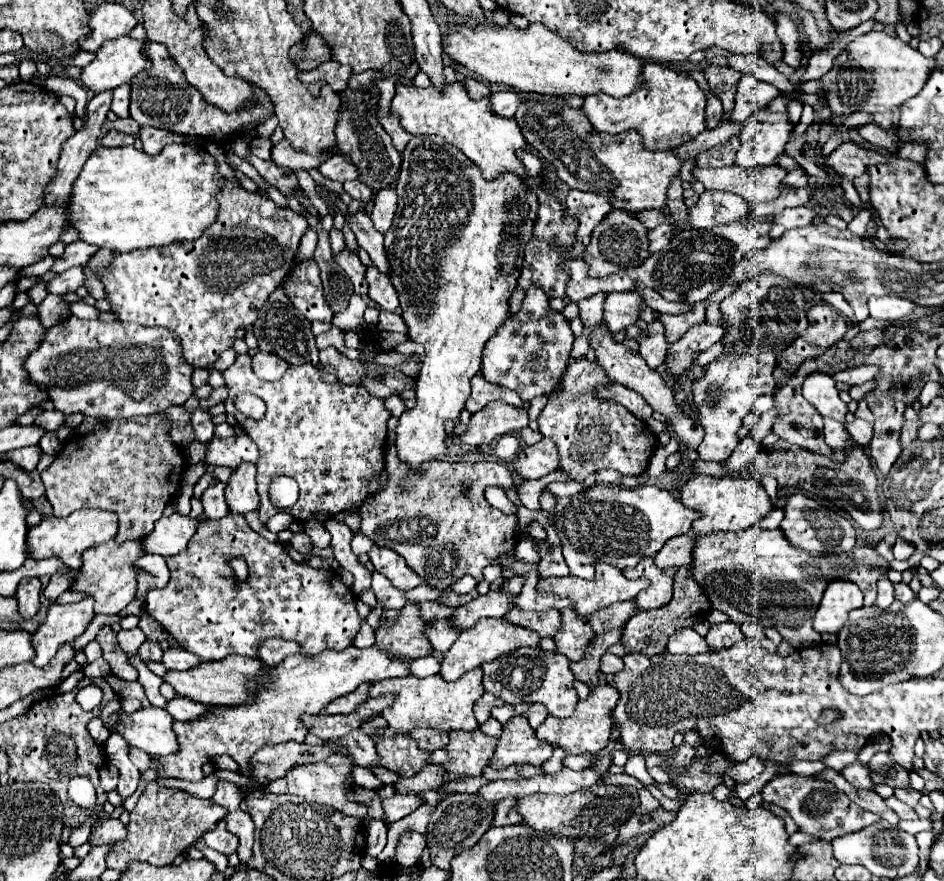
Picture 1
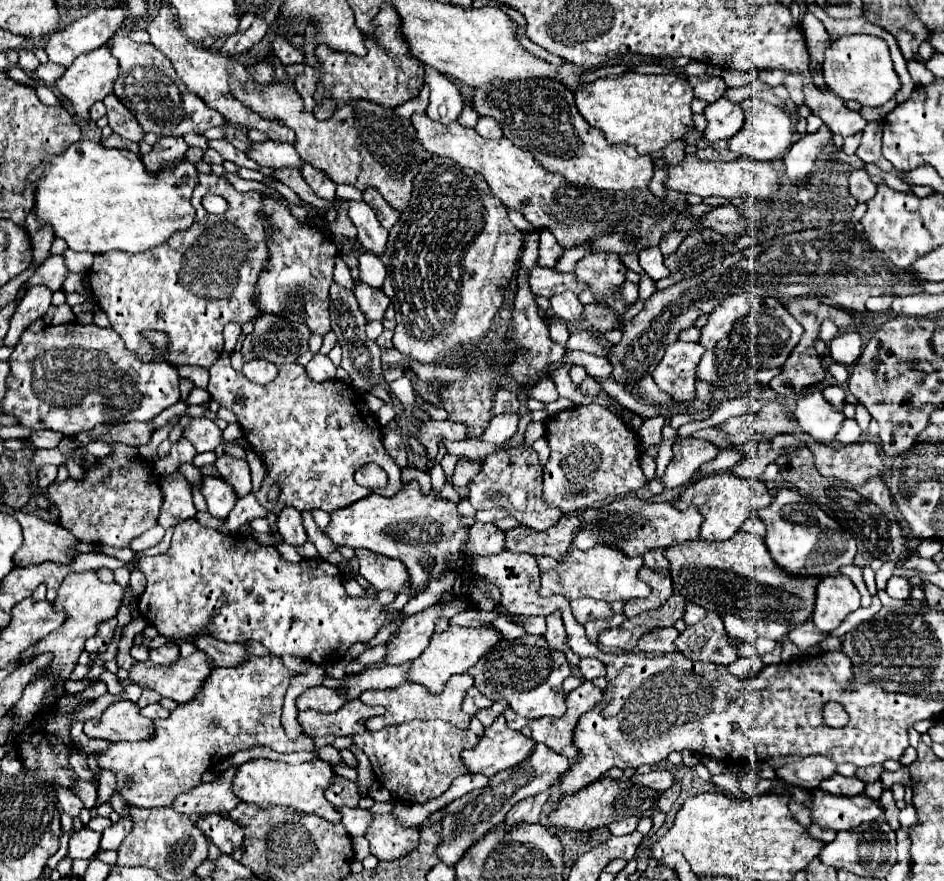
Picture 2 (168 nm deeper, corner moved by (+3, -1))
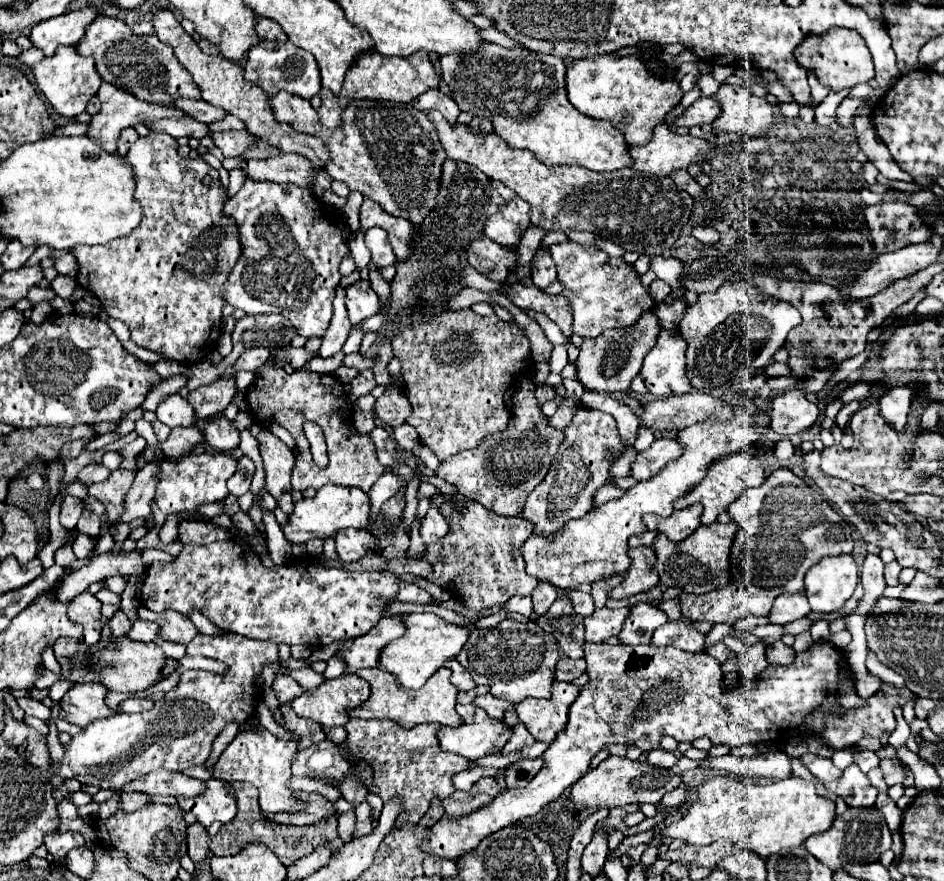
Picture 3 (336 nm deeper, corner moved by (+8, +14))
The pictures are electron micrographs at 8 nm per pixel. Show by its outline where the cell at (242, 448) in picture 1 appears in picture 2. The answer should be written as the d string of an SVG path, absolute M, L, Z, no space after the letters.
M193 418L191 424L183 430L183 434L191 440L197 452L215 450L223 442L223 432L209 418Z

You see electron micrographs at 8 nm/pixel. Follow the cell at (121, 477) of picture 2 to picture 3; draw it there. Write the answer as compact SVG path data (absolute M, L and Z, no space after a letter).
M116 469L104 483L94 483L88 487L90 497L96 497L104 503L110 523L114 523L116 517L124 513L124 493L128 493L132 481L134 481L134 471Z

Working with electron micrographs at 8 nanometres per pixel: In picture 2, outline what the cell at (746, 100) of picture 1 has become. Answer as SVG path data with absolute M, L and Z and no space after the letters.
M721 98L705 108L707 128L703 132L703 138L707 142L715 140L729 140L743 124L743 108L737 102L731 102L729 98Z

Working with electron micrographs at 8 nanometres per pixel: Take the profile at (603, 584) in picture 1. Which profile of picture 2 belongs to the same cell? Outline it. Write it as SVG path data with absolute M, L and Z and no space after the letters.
M595 546L587 552L581 550L569 550L559 562L549 560L549 556L537 558L541 568L541 596L553 596L561 594L569 600L577 598L595 598L605 602L627 602L631 598L645 598L651 594L649 584L641 582L637 578L637 570L643 566L641 558L627 558L615 548L609 546Z

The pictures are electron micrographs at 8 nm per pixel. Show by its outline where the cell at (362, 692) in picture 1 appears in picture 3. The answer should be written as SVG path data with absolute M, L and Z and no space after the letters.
M278 675L274 679L274 683L272 683L272 689L274 689L274 693L276 693L280 703L292 701L292 699L296 699L304 691L290 675Z

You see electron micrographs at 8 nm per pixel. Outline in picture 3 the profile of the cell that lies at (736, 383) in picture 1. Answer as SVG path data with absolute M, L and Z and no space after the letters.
M656 439L650 445L650 449L640 451L636 455L636 459L630 465L630 477L634 477L636 481L646 481L678 455L680 455L680 447L674 439Z

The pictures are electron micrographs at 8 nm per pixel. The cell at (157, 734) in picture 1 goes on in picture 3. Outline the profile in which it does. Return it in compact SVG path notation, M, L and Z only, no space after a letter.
M76 683L68 689L68 693L62 697L62 711L64 719L72 725L88 725L88 721L104 719L114 715L104 703L106 689L100 683Z

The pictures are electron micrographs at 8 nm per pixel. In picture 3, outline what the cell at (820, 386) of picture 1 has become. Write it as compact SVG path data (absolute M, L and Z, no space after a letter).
M784 391L772 399L770 427L780 435L800 433L812 427L820 417L818 405L806 399L804 391Z

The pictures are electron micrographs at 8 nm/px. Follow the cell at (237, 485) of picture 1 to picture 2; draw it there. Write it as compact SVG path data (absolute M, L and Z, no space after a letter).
M221 456L215 462L215 468L219 472L219 476L233 486L235 494L239 498L251 494L253 490L253 482L251 482L251 472L249 472L249 464L245 460L233 458L233 456Z

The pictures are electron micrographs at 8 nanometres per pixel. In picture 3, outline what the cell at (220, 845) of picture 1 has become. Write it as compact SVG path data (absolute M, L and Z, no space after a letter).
M208 779L206 791L196 797L176 797L182 811L190 811L196 819L208 827L212 821L230 823L236 817L238 805L234 791L226 787L226 781Z

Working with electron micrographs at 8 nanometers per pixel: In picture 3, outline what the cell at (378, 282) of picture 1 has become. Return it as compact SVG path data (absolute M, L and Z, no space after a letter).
M358 281L346 289L346 311L352 325L358 325L380 311L380 299L368 281Z

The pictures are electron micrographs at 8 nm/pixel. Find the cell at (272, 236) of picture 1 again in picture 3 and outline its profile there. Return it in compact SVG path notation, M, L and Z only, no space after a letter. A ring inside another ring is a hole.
M150 133L148 137L140 137L128 151L126 155L126 161L128 165L132 167L134 171L134 179L136 179L136 189L134 189L134 199L142 205L142 221L140 225L126 237L118 237L114 241L108 241L104 245L74 245L70 249L70 253L76 257L76 263L78 263L78 275L76 275L76 281L80 287L84 289L90 289L102 303L102 307L106 309L106 313L112 317L112 319L120 319L124 321L130 331L132 331L132 341L138 343L140 347L144 349L150 349L150 351L156 351L160 353L164 359L170 359L170 361L178 361L182 365L194 365L196 361L202 361L206 357L212 355L212 351L216 349L216 343L218 343L218 337L222 335L220 327L222 327L222 307L224 307L224 297L220 297L220 285L224 283L224 277L228 277L228 273L232 271L232 265L236 265L236 259L240 257L240 243L238 243L238 237L236 237L236 225L232 225L232 221L228 221L228 217L222 217L222 207L228 199L228 193L226 189L218 183L218 171L212 169L208 163L204 163L200 157L198 159L180 159L180 155L176 153L176 139L174 137L168 137L166 133ZM210 175L212 183L206 191L206 185L202 183L202 179Z

